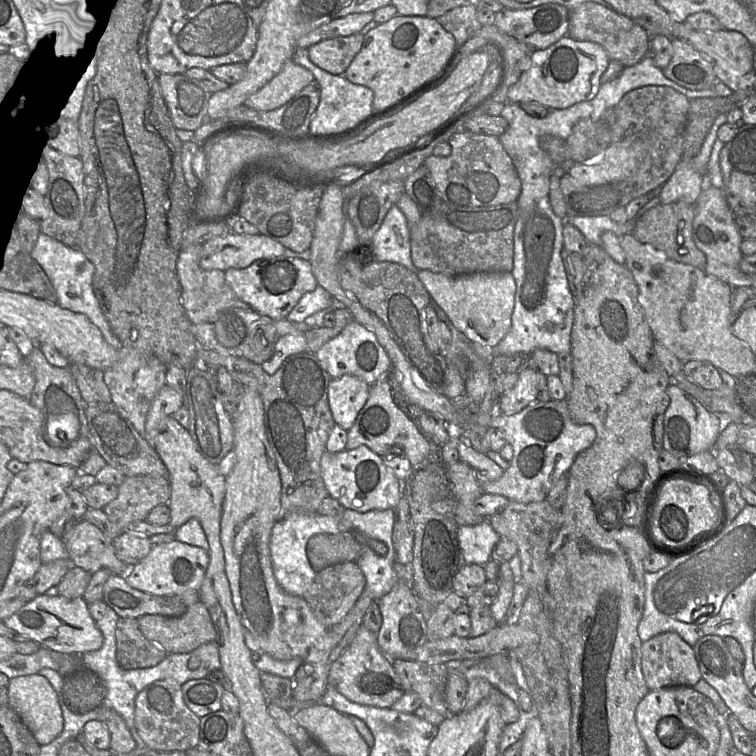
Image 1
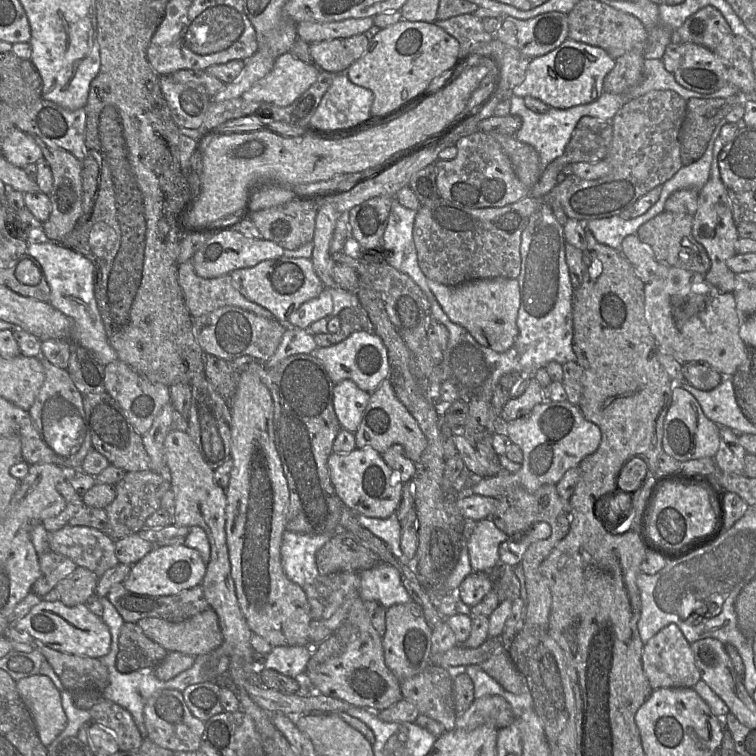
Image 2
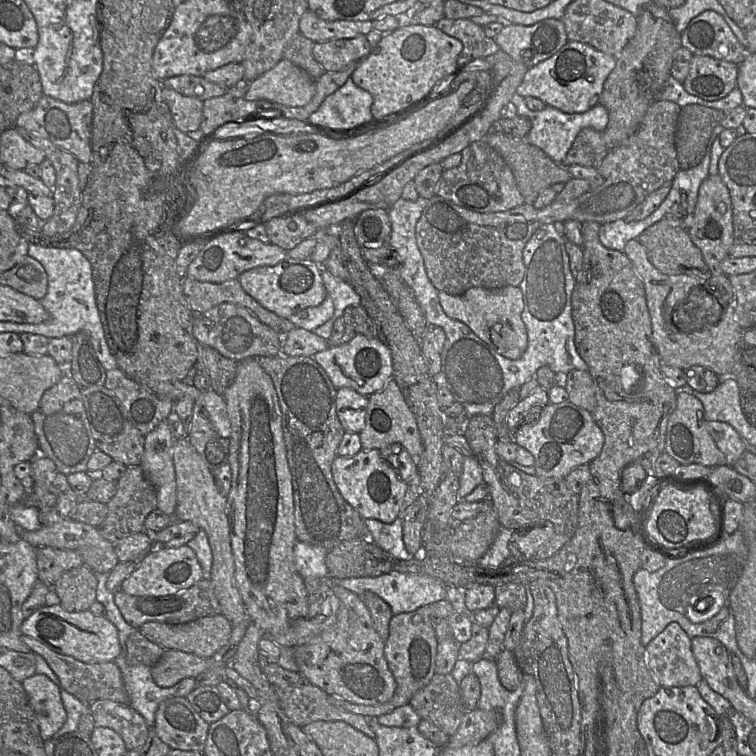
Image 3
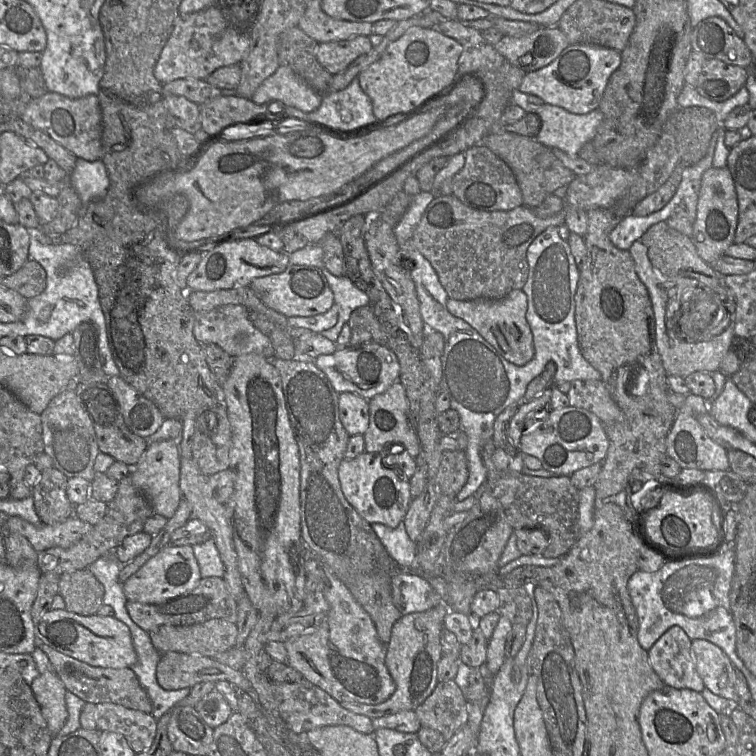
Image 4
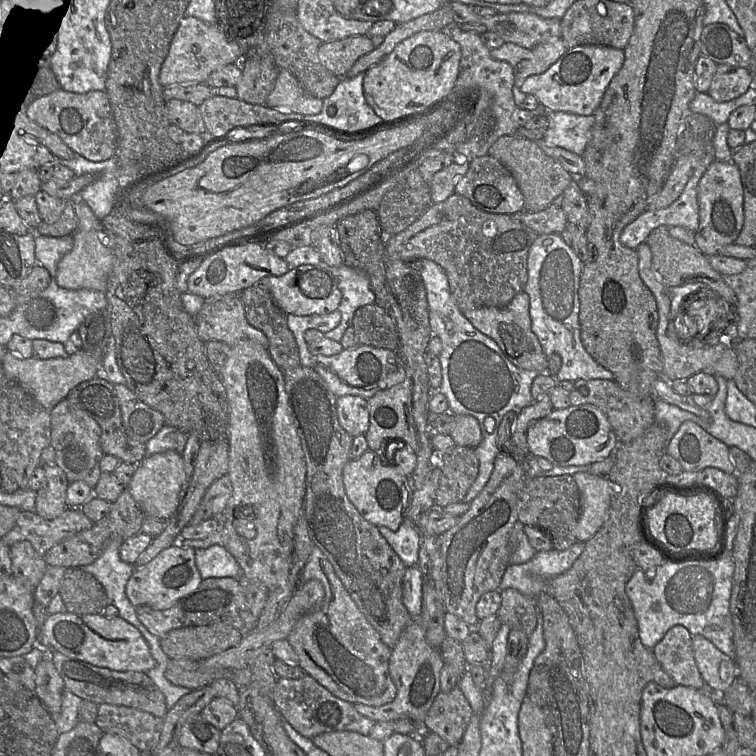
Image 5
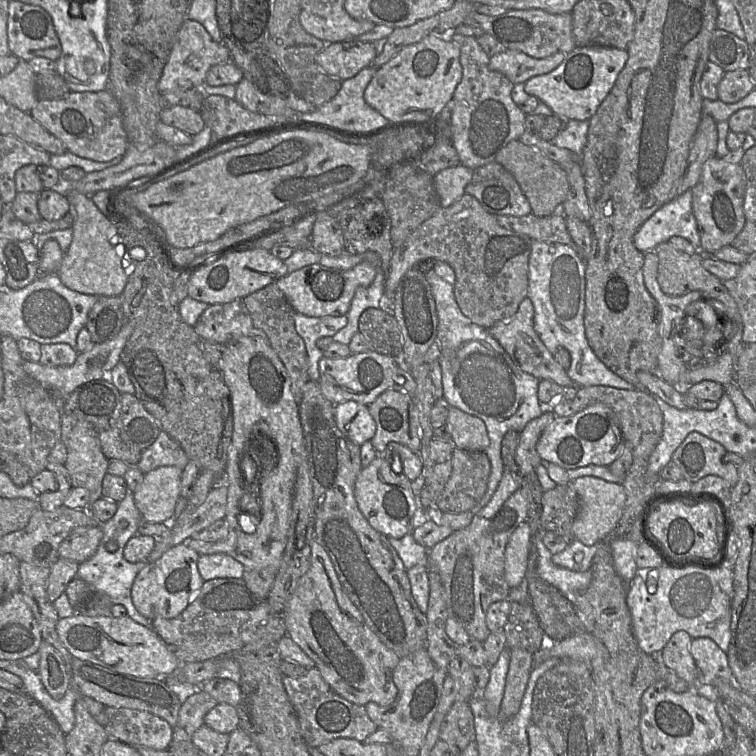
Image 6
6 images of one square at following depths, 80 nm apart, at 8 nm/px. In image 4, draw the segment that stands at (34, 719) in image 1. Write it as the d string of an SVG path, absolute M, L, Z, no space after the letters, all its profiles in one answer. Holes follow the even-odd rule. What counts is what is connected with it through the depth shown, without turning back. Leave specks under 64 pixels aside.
M54 671L39 674L30 684L30 688L40 706L49 731L55 736L68 717L65 704L67 689Z

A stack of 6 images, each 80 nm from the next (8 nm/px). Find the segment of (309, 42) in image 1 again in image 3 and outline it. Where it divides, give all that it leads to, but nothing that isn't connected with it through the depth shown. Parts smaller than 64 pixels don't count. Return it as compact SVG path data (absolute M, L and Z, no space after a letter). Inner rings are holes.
M310 10L299 23L299 32L314 43L366 36L372 29L372 21L325 21Z

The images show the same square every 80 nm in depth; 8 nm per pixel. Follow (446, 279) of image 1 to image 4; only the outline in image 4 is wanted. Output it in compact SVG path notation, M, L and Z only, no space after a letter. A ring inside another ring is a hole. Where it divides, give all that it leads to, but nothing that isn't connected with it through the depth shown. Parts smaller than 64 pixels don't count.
M521 289L512 290L503 299L455 300L448 298L447 310L471 325L507 361L523 366L534 356L533 335L526 320L527 297Z

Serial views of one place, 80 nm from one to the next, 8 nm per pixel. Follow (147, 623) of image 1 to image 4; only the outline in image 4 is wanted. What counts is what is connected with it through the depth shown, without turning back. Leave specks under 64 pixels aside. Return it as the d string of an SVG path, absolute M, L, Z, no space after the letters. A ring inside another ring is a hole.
M215 618L190 626L162 625L148 634L161 654L181 652L214 657L235 647L237 627L234 622Z

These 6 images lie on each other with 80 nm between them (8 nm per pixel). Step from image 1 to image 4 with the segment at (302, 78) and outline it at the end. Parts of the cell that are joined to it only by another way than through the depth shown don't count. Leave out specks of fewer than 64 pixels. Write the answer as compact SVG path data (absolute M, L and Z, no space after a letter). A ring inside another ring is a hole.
M280 65L273 75L268 77L254 92L251 101L259 105L268 105L271 102L279 104L280 107L294 107L302 112L311 113L316 111L322 103L322 96L311 88L290 67Z

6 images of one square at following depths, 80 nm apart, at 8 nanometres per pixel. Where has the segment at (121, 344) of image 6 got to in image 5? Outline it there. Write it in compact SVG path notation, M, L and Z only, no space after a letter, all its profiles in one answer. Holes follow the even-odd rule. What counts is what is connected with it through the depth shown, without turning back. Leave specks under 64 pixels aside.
M83 350L66 357L50 359L39 359L35 356L22 358L7 351L2 358L2 369L9 379L16 381L41 406L50 411L61 400L65 399L78 384L99 375L101 360L95 359Z

